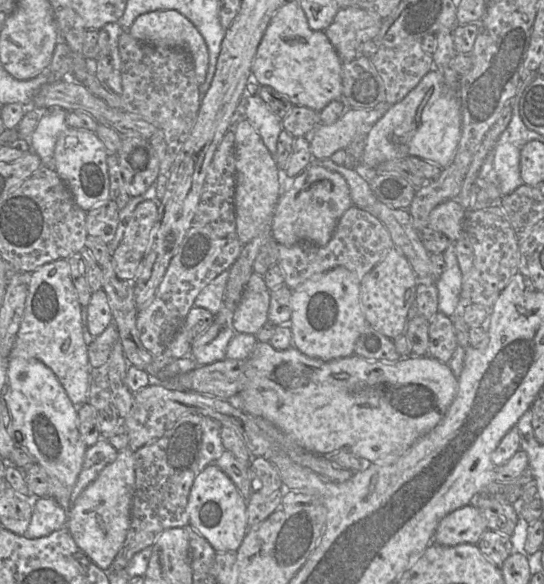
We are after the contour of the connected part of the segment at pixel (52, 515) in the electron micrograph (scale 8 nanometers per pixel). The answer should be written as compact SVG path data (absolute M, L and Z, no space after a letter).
M34 497L31 500L32 517L26 534L28 538L40 538L66 526L68 510L52 497Z

